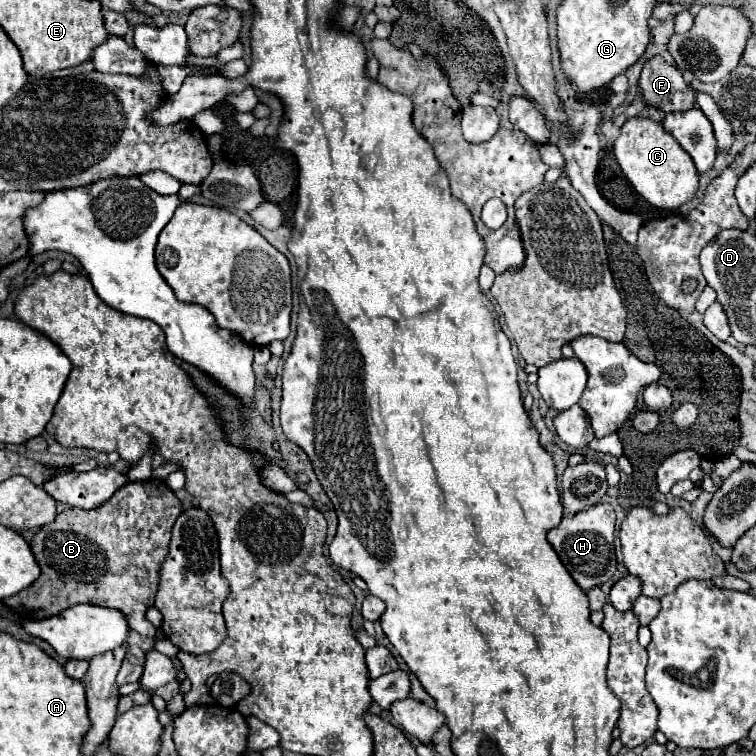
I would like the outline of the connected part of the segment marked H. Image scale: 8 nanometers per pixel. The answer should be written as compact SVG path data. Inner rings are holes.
M596 504L574 516L564 516L562 522L548 532L548 542L554 546L562 564L584 592L588 592L592 586L608 582L616 572L616 558L608 558L614 556L614 526L614 508L610 504Z

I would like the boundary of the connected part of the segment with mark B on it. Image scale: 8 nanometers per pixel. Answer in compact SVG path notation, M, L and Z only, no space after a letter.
M156 478L124 484L100 508L70 508L60 512L30 542L30 550L40 566L40 578L20 594L4 598L2 604L20 618L54 616L80 602L96 604L120 610L130 630L156 638L156 628L146 620L146 610L154 604L160 564L168 554L170 532L180 514L182 502L164 480Z

